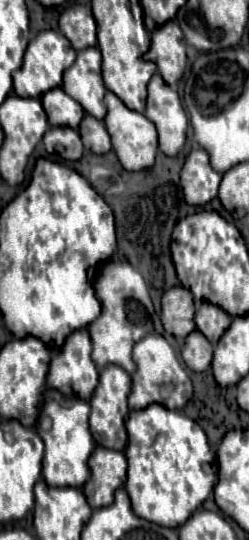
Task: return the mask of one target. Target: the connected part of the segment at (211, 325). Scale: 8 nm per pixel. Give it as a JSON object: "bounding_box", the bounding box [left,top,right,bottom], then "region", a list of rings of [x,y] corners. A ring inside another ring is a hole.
{"bounding_box":[195,303,231,343],"region":[[[203,303],[195,315],[197,329],[209,339],[209,343],[217,343],[225,329],[231,325],[231,315],[227,315],[221,307],[213,303]]]}

